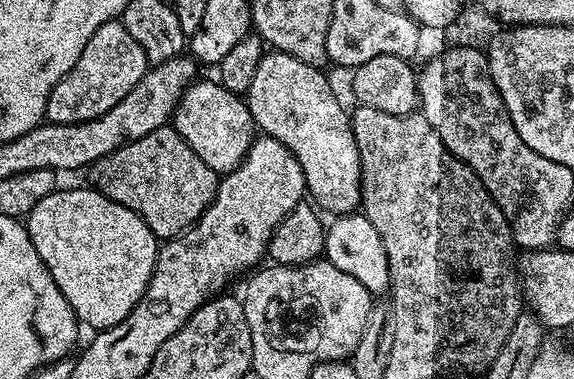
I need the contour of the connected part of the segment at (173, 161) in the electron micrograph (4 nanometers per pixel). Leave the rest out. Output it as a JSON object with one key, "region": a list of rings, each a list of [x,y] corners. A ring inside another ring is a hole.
{"region":[[[165,126],[146,134],[146,138],[131,140],[125,148],[114,150],[109,156],[104,156],[98,162],[94,162],[87,169],[91,187],[101,192],[106,198],[114,202],[126,205],[161,241],[183,236],[193,224],[199,220],[201,214],[212,204],[216,197],[218,173],[210,170],[194,150],[176,132],[175,127]]]}

